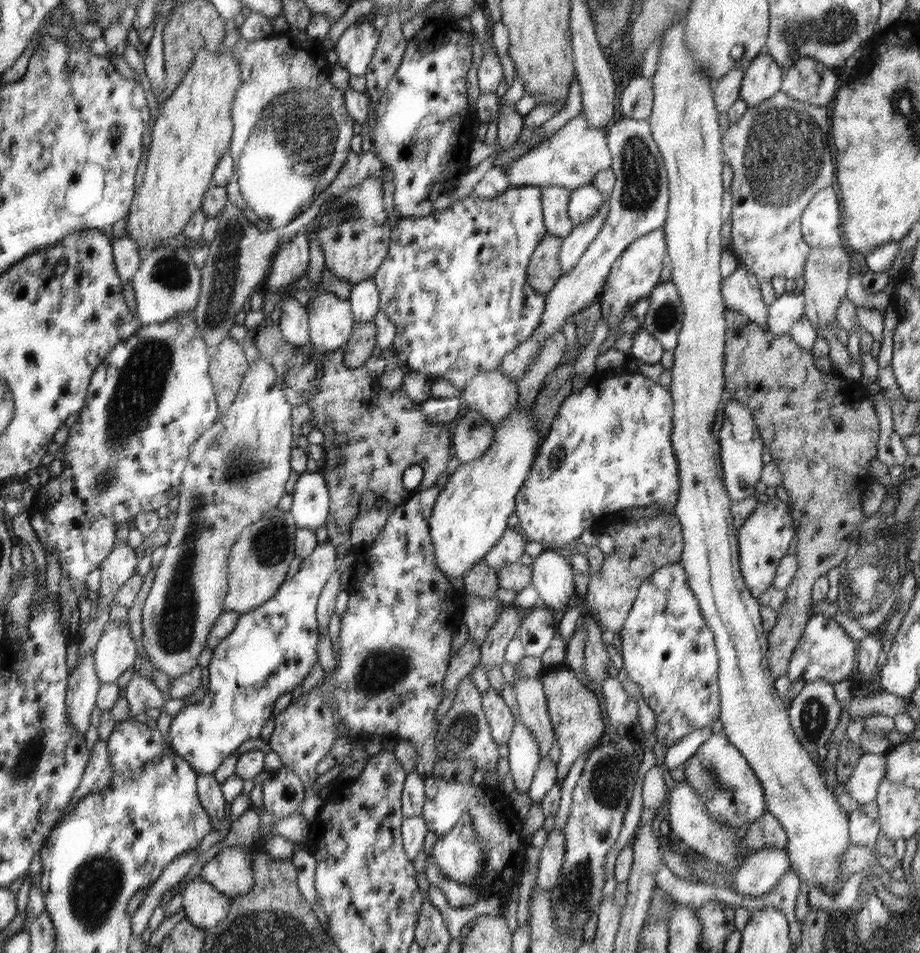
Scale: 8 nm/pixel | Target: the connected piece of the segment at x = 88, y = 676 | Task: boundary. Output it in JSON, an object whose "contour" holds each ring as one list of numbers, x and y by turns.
{"contour":[[90,651,86,653,86,657,80,659,73,675,70,675,69,692,66,696,69,714,82,732,89,728,92,710,97,706,97,692,100,685,93,651]]}

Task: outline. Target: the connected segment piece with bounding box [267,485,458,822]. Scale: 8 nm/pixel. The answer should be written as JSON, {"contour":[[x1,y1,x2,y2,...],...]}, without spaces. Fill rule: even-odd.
{"contour":[[438,486,426,488,426,490,418,491,414,493,414,496,410,497,404,504,399,504,394,506,390,516,388,516,388,521,384,526,384,529,378,534,378,537,374,540,371,547,365,549,365,555,363,556,363,562,357,569,355,574,358,581,360,582,360,588,356,590,358,596,350,596,350,610,344,611,341,617,340,633,338,633,338,656,335,656,336,663,333,670,329,674,325,674,324,681,322,682,322,687,320,689,312,689,310,693,303,694,292,703,288,708,284,709,282,713,274,717,274,731,267,740,267,743,271,746,271,751,279,755,281,761,283,762,284,769,290,769,290,771,296,773,300,779,302,779,302,784,305,785,305,796,304,802,301,804,300,812,304,815,304,818,312,822,318,816,318,811,320,811,324,800,319,797,319,793,314,790,314,785,316,784,316,779,318,777,318,772,316,772,316,767,318,767,318,762,322,760,328,753,332,751,334,745,334,739,339,739,341,735,338,734,338,724,346,724,348,730,354,734,355,737,358,734,366,734,366,736,374,736,378,734,381,740,392,738,392,736,398,736,398,740,404,742,412,742,416,752,418,752,418,760,416,763,416,771,418,773,424,774,426,776,432,775,434,766,441,759,436,751,436,730,438,729,438,724,436,724,436,718,434,718,434,712,438,708,438,704,442,702,442,692,444,692,444,684,446,676,448,676,449,662,450,662,450,650,452,650,452,636,455,634,450,634,452,628,450,628,450,612,454,612,456,608,456,590,449,582,448,578,444,576,444,573,438,569,436,565,436,555,434,555,434,544,433,536,431,536,431,526,430,526,430,516,433,514,433,507,436,506,438,498]]}

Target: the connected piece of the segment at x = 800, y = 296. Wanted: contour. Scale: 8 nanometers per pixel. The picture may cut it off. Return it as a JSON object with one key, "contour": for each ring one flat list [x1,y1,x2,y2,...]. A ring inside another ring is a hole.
{"contour":[[786,291,777,298,774,303,768,305,768,330,774,336,789,334,796,323,805,314,805,297,802,291]]}

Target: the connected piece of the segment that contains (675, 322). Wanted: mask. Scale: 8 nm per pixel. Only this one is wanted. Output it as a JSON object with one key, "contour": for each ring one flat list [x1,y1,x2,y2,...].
{"contour":[[672,281,658,283,649,296,650,306,642,328,652,333,665,350,677,346,679,330,682,326,684,307,678,296,678,289]]}

